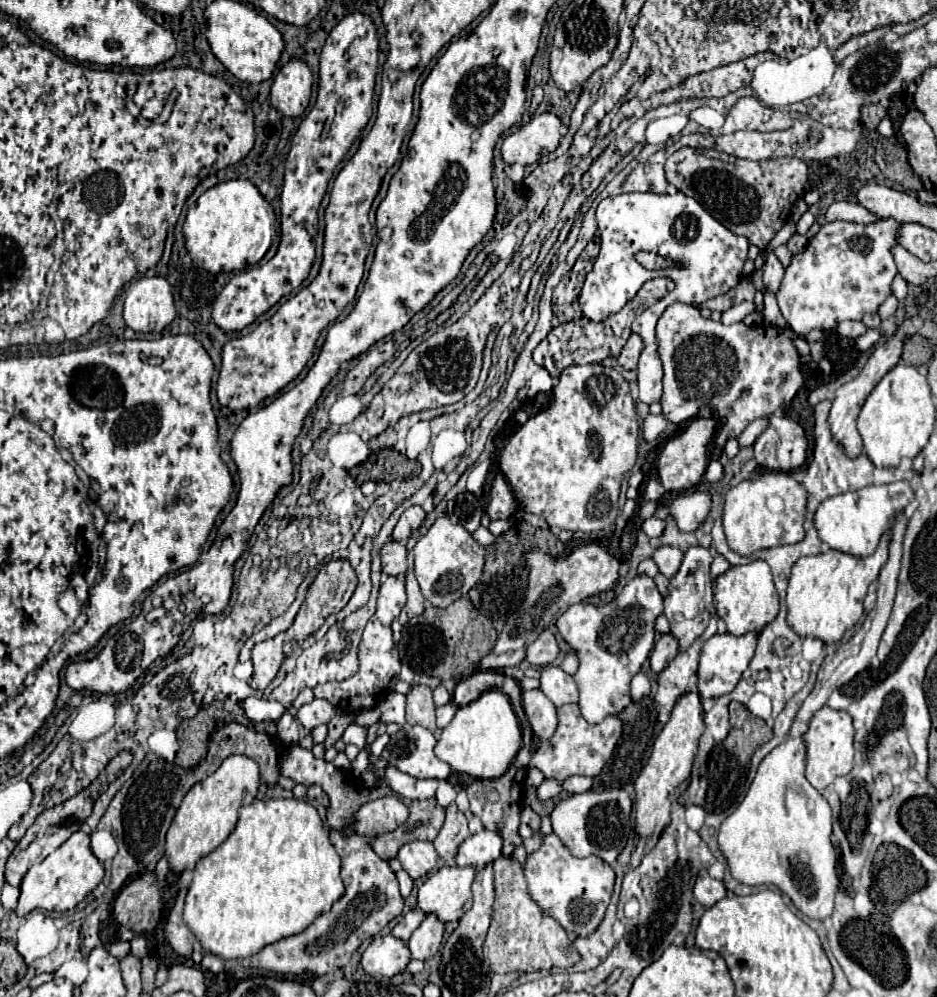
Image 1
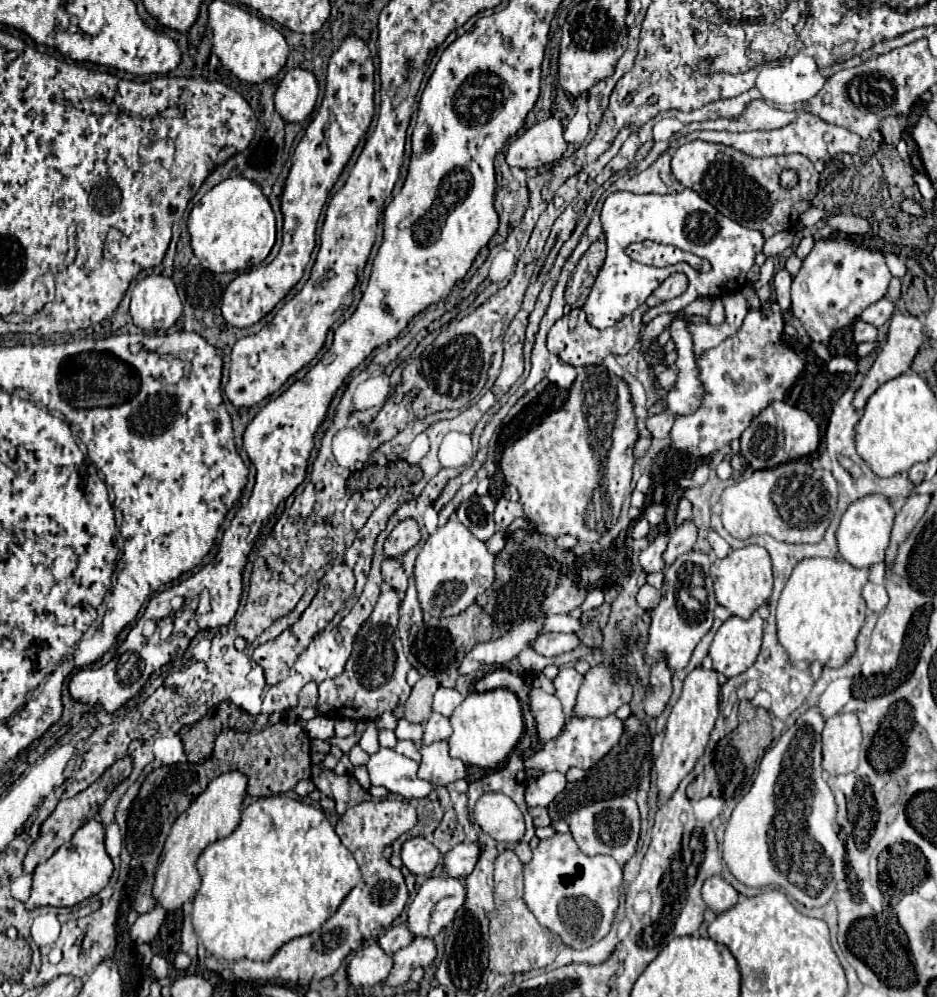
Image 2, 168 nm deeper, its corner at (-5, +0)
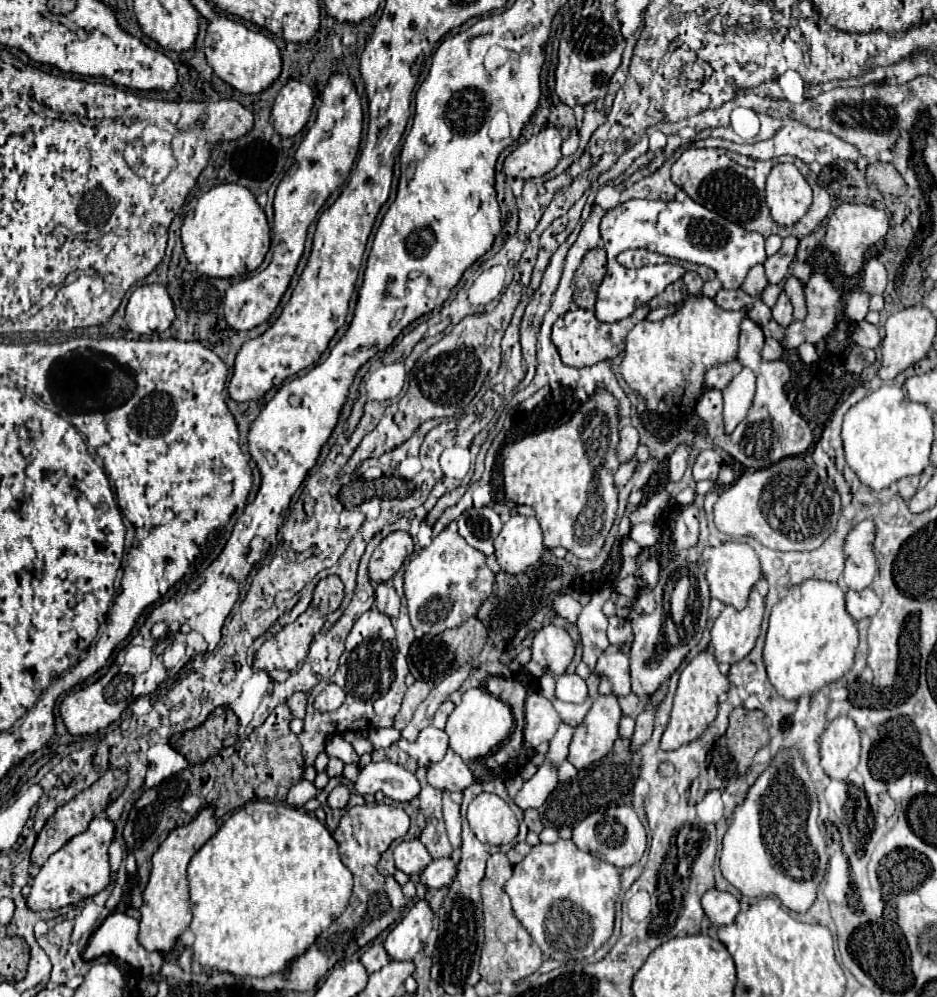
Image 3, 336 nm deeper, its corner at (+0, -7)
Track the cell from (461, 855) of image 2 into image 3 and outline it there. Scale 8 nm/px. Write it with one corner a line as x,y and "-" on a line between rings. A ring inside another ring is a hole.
439,858
439,860
433,860
429,866
425,866
425,870
421,872
421,882
431,892
437,888
449,886
455,874
457,874
457,864
451,858

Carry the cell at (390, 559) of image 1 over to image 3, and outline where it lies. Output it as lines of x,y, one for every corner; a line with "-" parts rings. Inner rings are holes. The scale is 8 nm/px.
379,584
375,588
375,606
379,612
387,614
389,618
399,616
399,596
393,586
389,584

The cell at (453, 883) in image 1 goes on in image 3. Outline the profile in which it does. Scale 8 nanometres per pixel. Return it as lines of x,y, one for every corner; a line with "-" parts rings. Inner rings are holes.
419,900
405,918
387,934
383,948
391,954
391,960
413,960
425,946
433,928
433,912
427,900

